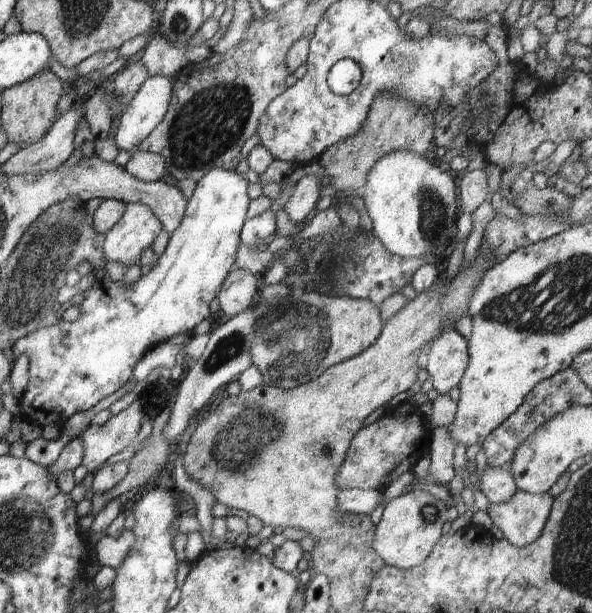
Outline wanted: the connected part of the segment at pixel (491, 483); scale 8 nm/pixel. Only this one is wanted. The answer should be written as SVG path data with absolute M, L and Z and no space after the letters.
M487 466L482 476L479 476L472 468L471 480L473 482L480 481L479 490L487 496L490 504L503 504L511 498L511 494L518 491L513 475L503 468L495 466Z

